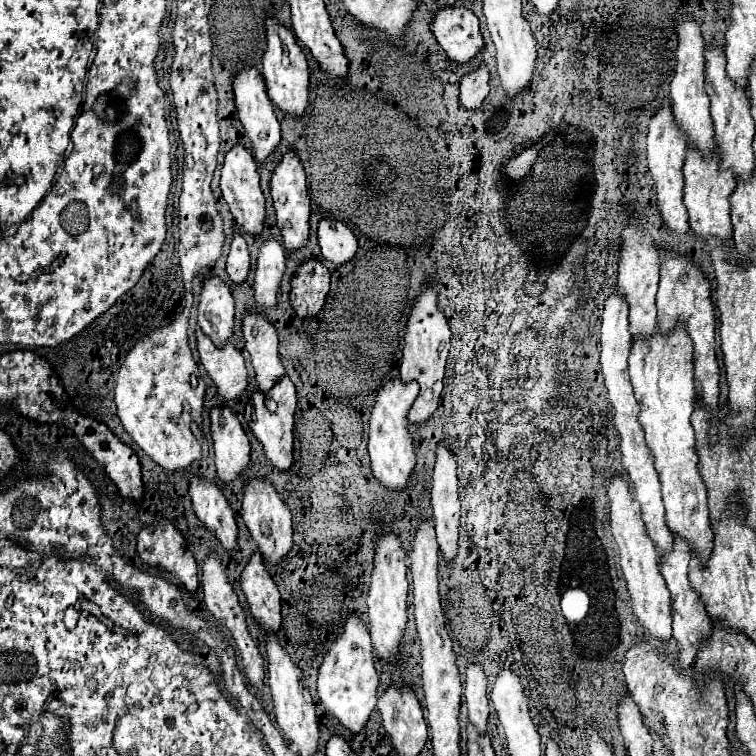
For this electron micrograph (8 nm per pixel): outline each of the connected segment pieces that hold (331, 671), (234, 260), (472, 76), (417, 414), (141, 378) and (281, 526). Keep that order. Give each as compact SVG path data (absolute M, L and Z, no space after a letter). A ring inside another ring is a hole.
M357 615L347 617L339 637L331 643L329 653L323 657L319 667L317 691L319 699L325 709L345 727L351 735L359 735L367 725L367 719L377 703L377 685L379 677L373 665L373 651L371 651L371 637L369 629Z
M235 231L231 251L227 255L227 275L233 285L241 285L249 275L249 251L239 231Z
M479 67L477 71L471 71L461 81L461 105L467 109L479 109L483 105L483 99L489 93L489 71L487 67Z
M427 285L409 313L405 347L403 347L401 379L403 379L403 383L417 381L421 387L419 397L415 399L415 403L411 405L409 413L407 413L409 423L425 423L437 411L439 395L443 389L443 375L445 375L445 361L447 361L447 353L449 353L449 341L451 341L451 331L449 331L445 315L437 309L437 293ZM423 391L431 391L431 397L427 399L427 395L423 395Z
M157 329L135 343L135 347L129 351L117 375L117 385L115 385L117 415L125 431L133 437L133 441L165 471L187 469L195 461L201 461L209 455L209 445L201 427L206 386L199 377L198 385L192 389L189 379L195 373L195 369L197 363L189 349L187 329Z
M251 481L243 491L243 519L251 533L251 539L255 541L259 553L265 561L279 565L293 547L293 525L291 525L291 513L287 505L279 499L271 483L267 481Z

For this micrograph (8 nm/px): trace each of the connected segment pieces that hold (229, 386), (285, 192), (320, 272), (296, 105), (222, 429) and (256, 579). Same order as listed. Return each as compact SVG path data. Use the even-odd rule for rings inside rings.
M197 329L197 351L203 367L217 385L219 397L225 403L239 401L249 387L249 375L241 351L233 345L217 349L201 329Z
M291 151L283 157L281 165L275 169L271 177L271 197L277 213L277 227L281 229L283 243L287 253L293 253L295 249L301 249L309 241L309 195L307 195L307 185L305 185L305 171L299 161L299 157Z
M319 261L301 265L291 281L291 307L297 317L313 319L329 295L329 271Z
M269 19L265 21L265 25L267 25L267 51L263 55L263 79L267 85L267 95L285 113L293 117L303 117L309 107L309 85L311 85L305 53L297 45L295 35L287 27L279 25L279 21Z
M229 407L211 409L211 437L217 475L225 485L231 485L241 471L249 467L251 447L241 423Z
M255 551L249 565L241 573L241 589L249 611L263 633L277 633L281 627L279 589L267 573L261 555Z

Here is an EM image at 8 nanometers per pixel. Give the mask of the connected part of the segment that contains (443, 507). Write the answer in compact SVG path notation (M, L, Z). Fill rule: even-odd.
M437 447L437 463L433 471L431 487L431 507L437 543L447 559L453 565L457 549L457 527L459 527L459 499L457 499L457 473L455 473L455 455L445 447Z

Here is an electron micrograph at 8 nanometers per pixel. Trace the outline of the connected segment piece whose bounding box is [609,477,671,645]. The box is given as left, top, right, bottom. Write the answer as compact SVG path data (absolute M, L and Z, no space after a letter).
M619 477L611 479L609 497L611 497L611 531L619 545L621 567L623 567L623 575L627 581L633 615L641 623L641 627L645 627L649 637L667 645L671 639L671 601L669 601L669 591L665 587L663 575L659 573L657 551L651 545L645 533L645 525L639 515L639 503L631 497L627 481L621 479L621 485L619 485Z

